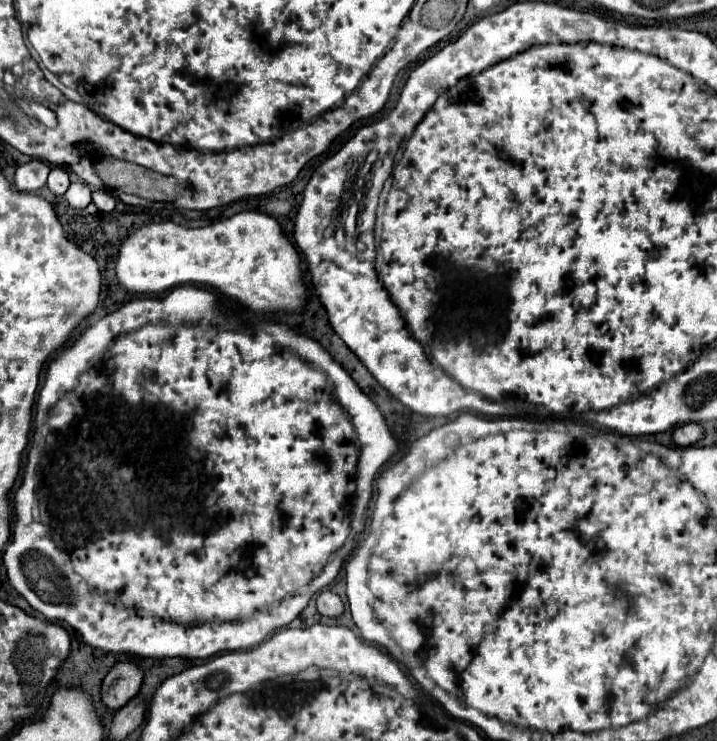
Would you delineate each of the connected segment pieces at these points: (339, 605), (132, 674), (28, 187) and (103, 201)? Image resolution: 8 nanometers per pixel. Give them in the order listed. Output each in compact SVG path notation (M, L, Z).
M332 591L320 593L316 605L318 605L318 613L320 613L320 615L326 615L326 617L338 617L338 615L342 615L342 611L344 611L342 599L340 599L336 593L332 593Z
M128 661L116 663L102 681L102 691L100 691L102 703L110 711L122 709L134 695L138 695L142 677L144 673L138 669L138 665Z
M28 161L17 167L14 176L14 186L18 191L36 191L46 185L46 177L50 167L42 161Z
M104 189L94 191L94 193L92 193L92 201L94 201L94 203L96 203L96 207L98 207L100 211L104 211L104 213L112 211L112 209L114 209L114 205L116 205L116 199L114 199L112 191L104 191Z

